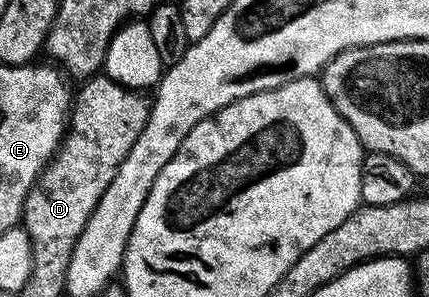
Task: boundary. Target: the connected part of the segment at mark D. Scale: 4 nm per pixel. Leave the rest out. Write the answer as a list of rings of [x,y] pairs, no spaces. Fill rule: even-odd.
[[[104,74],[94,75],[80,85],[81,93],[76,93],[71,104],[71,115],[64,140],[57,150],[57,155],[49,161],[41,173],[36,185],[25,199],[23,227],[33,242],[35,259],[41,263],[63,263],[68,261],[79,234],[87,226],[89,215],[95,210],[99,198],[107,190],[111,178],[119,170],[123,158],[135,146],[135,138],[143,134],[143,126],[147,126],[151,100],[148,95],[137,90],[124,88]]]

